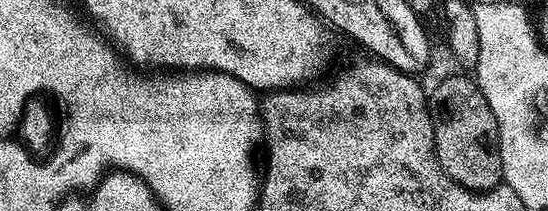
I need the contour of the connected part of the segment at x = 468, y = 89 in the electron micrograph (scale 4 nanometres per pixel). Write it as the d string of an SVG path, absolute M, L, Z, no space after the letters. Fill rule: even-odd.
M457 73L444 79L428 94L434 151L444 172L453 182L469 190L491 190L504 182L498 121L477 81L465 73Z

